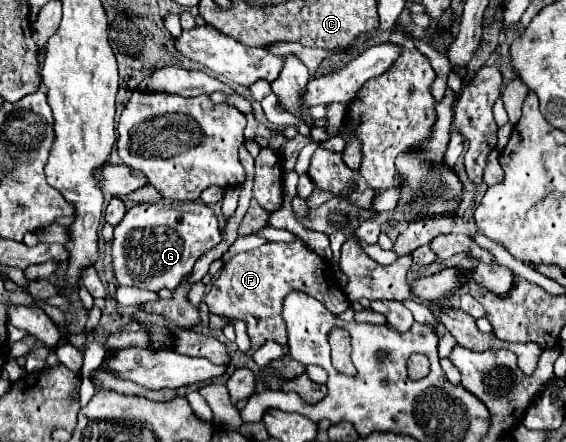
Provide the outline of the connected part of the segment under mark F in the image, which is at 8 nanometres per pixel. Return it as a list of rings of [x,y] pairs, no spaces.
[[[295,237],[291,243],[263,243],[253,251],[233,257],[225,263],[219,277],[213,281],[213,287],[205,295],[205,301],[209,311],[215,315],[245,319],[251,341],[249,357],[253,357],[253,353],[267,341],[287,345],[287,333],[281,319],[281,303],[283,297],[293,289],[315,295],[315,299],[319,299],[331,313],[343,313],[349,307],[345,293],[337,285],[331,263],[311,251],[301,241],[301,237]]]

